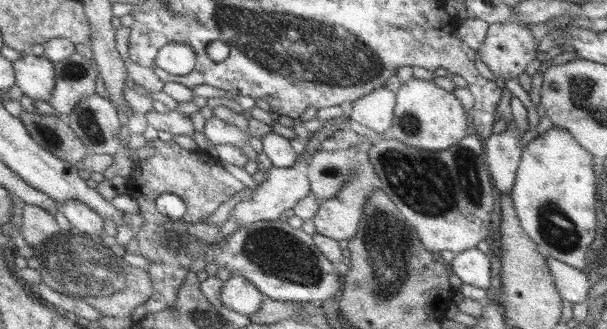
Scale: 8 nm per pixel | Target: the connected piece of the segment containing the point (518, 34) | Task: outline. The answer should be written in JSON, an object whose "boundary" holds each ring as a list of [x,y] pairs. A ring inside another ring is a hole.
{"boundary":[[[516,22],[490,24],[486,38],[476,52],[482,62],[488,66],[490,72],[498,80],[505,82],[512,78],[518,80],[518,75],[525,72],[528,63],[534,60],[535,55],[539,53],[538,50],[538,45],[536,45],[530,29],[526,25]]]}

